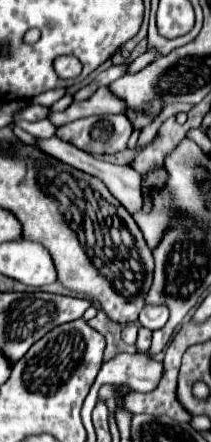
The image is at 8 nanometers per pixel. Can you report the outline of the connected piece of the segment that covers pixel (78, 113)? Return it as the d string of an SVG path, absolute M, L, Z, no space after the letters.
M101 87L85 101L71 103L65 111L49 113L49 121L55 127L61 127L61 125L71 123L75 119L89 117L89 115L101 115L101 113L123 113L123 105L117 99L111 99L111 93L107 91L107 87Z

